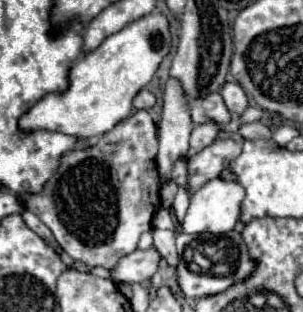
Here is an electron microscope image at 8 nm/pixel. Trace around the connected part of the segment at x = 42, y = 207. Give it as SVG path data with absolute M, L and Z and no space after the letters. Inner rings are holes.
M136 110L106 132L94 148L66 154L42 194L26 196L26 208L52 230L72 260L112 272L118 260L134 252L140 236L152 228L152 216L160 206L156 136L152 116Z

